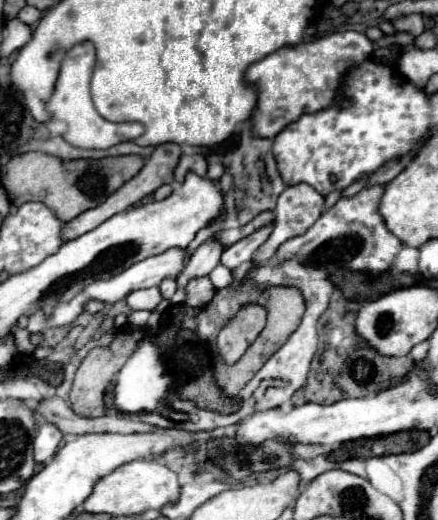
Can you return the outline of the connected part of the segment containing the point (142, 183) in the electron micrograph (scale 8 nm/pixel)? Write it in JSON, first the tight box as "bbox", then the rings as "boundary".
{"bbox":[63,143,181,239],"boundary":[[[175,143],[159,145],[159,147],[153,151],[153,155],[145,161],[145,167],[143,167],[133,179],[129,179],[125,185],[121,185],[121,187],[119,187],[113,195],[109,195],[101,205],[89,209],[89,211],[81,213],[79,217],[75,217],[73,221],[69,221],[67,227],[63,229],[63,239],[77,239],[79,235],[83,235],[83,233],[87,233],[87,231],[99,227],[103,221],[107,221],[107,219],[113,217],[115,213],[125,211],[127,207],[133,207],[133,205],[141,203],[141,201],[145,201],[147,197],[153,195],[153,191],[155,191],[157,187],[161,187],[161,185],[165,185],[165,183],[173,183],[173,169],[175,169],[179,157],[181,157],[181,147],[179,147],[179,145],[175,145]]]}

